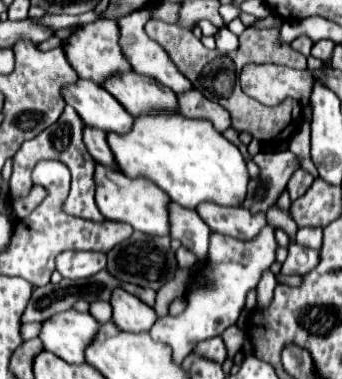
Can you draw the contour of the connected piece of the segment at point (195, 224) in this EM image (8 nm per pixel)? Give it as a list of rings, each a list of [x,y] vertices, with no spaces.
[[[171,204],[171,238],[177,238],[189,252],[197,256],[197,262],[203,262],[209,248],[211,228],[199,218],[197,212],[187,212],[179,204]]]

